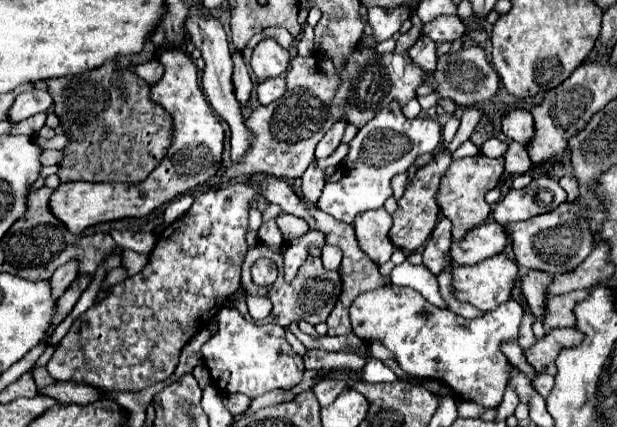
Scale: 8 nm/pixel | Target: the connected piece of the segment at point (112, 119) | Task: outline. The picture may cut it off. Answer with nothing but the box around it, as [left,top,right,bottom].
[47,42,171,182]

